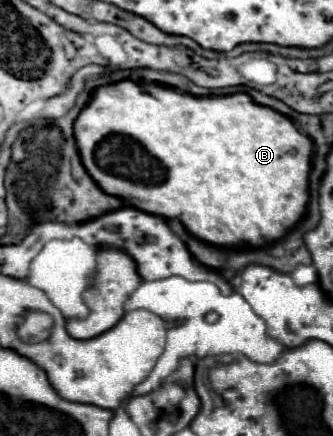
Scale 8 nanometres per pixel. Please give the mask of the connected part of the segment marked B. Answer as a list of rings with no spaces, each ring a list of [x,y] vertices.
[[[130,80],[102,86],[92,94],[90,104],[80,112],[80,118],[76,120],[76,142],[84,168],[106,194],[128,200],[130,206],[142,212],[162,216],[166,220],[172,218],[180,220],[190,234],[212,246],[228,246],[228,248],[244,244],[248,244],[248,248],[270,246],[272,242],[278,242],[282,236],[286,236],[286,232],[290,232],[298,224],[308,204],[308,174],[310,174],[310,158],[314,152],[312,140],[306,134],[302,134],[290,118],[284,118],[284,114],[276,114],[276,110],[254,102],[248,94],[192,98],[192,94],[180,94],[178,90],[164,90],[164,86],[152,86],[152,82],[130,82]]]

